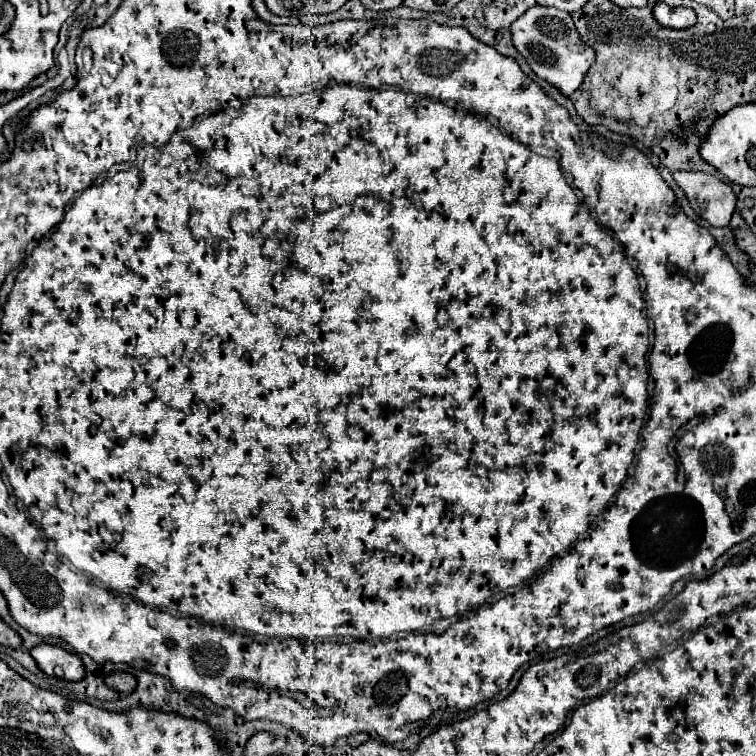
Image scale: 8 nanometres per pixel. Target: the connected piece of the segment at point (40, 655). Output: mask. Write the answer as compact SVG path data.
M40 644L32 648L30 654L36 660L38 668L48 676L62 678L68 682L80 682L86 676L82 660L68 650L62 650L60 646Z

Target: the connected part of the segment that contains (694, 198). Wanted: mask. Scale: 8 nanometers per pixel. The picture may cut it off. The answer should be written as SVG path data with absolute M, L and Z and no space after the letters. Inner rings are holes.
M674 172L672 176L698 216L712 226L730 224L736 210L736 194L728 184L704 172Z

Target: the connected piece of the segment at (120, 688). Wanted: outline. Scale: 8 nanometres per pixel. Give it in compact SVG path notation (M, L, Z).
M114 672L106 676L106 686L120 694L132 694L136 688L136 678L128 672Z

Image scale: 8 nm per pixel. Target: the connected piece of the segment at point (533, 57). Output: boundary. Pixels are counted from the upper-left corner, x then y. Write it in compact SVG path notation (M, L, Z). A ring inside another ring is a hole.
M534 6L512 24L512 42L526 58L530 68L546 82L554 84L564 96L570 96L582 84L586 72L596 60L594 48L586 46L572 22L570 12L558 8Z

